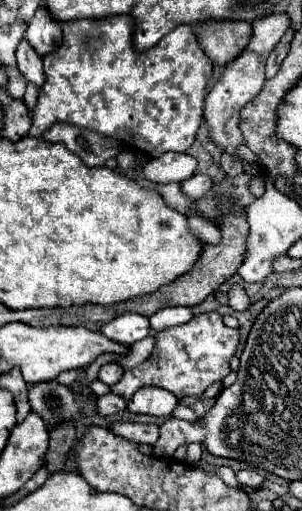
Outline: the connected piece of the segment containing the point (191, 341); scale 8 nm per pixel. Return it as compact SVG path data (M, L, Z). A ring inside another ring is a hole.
M216 312L194 316L188 324L172 326L156 334L154 354L158 354L158 362L142 362L140 366L126 370L122 380L114 384L110 390L122 396L126 402L134 396L136 390L144 386L158 386L172 392L178 400L184 396L200 396L210 384L222 380L230 374L230 358L238 348L238 330L228 328L222 322L222 316Z

